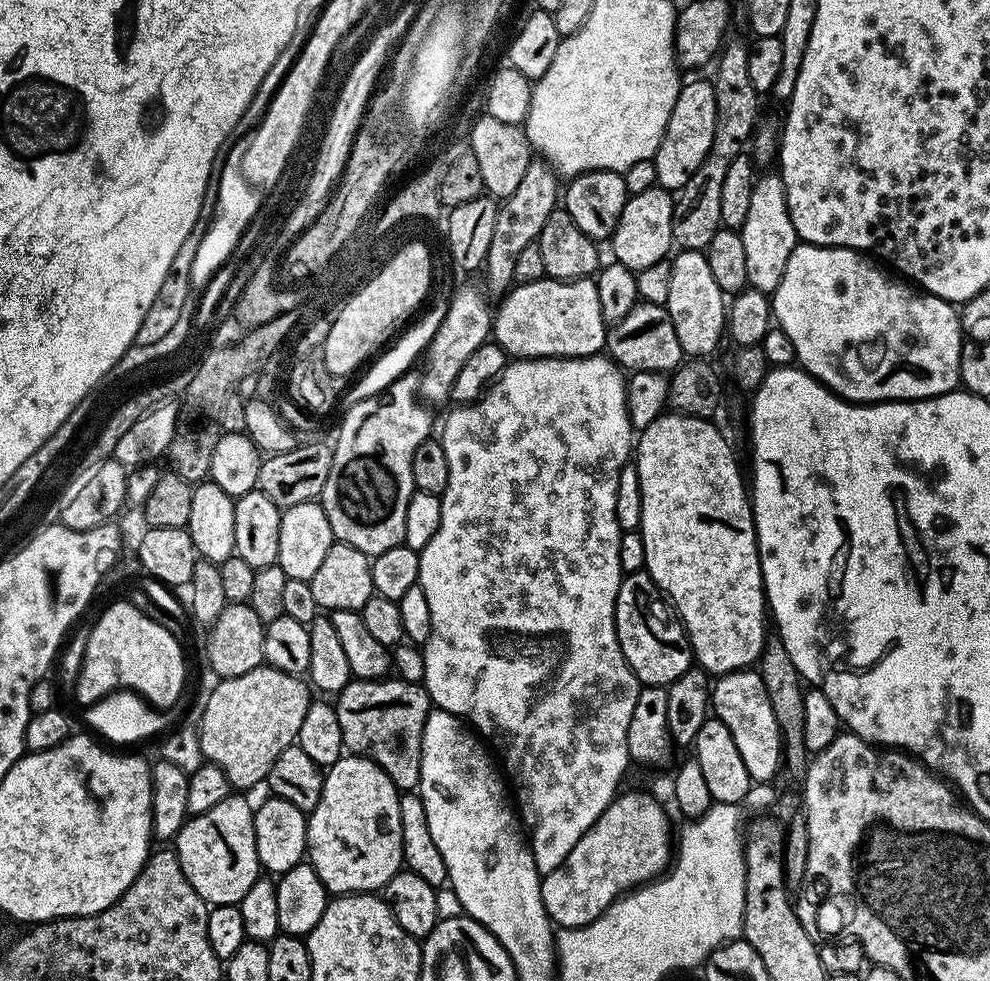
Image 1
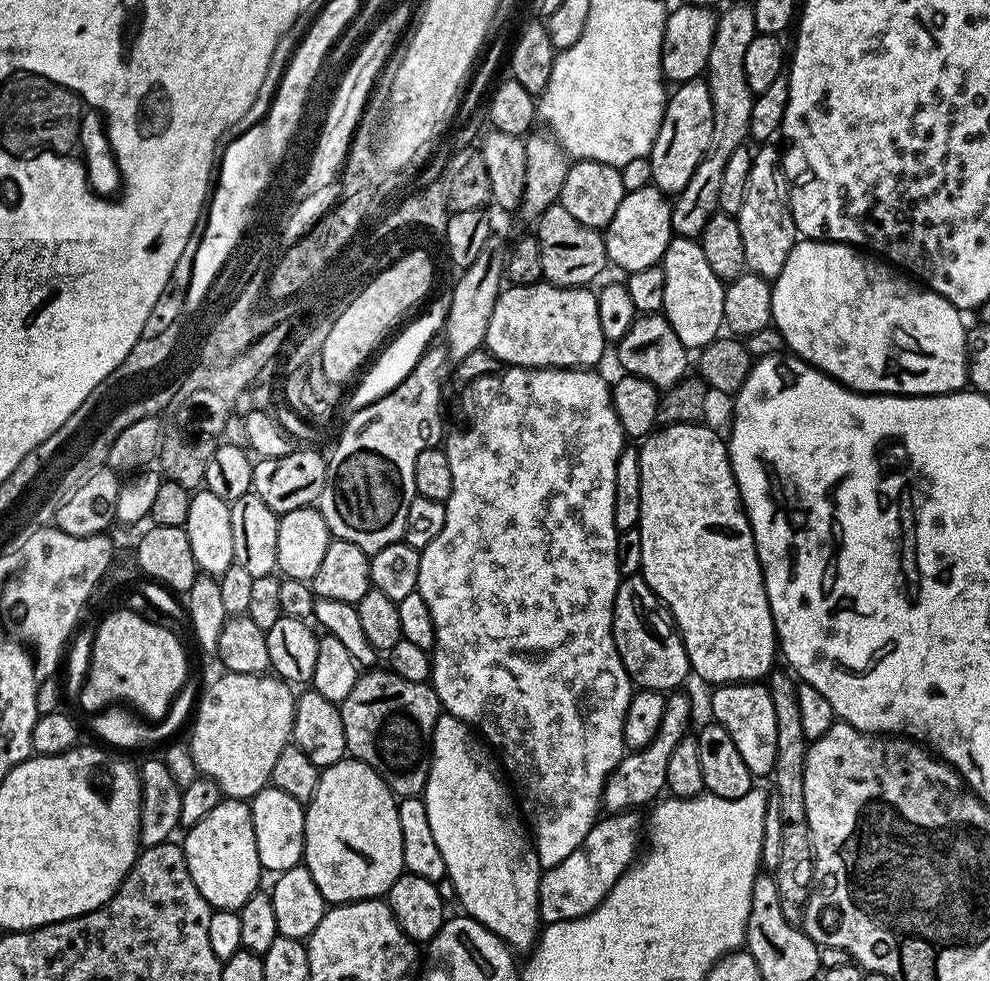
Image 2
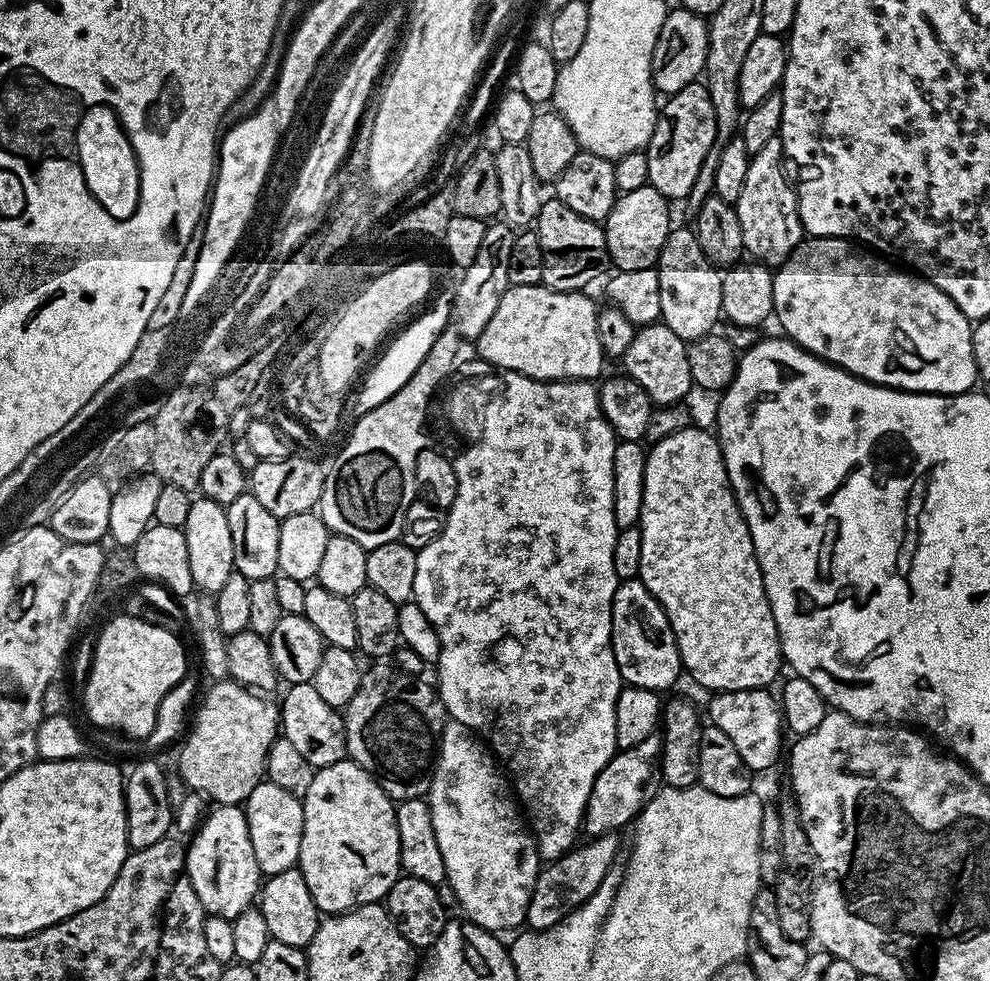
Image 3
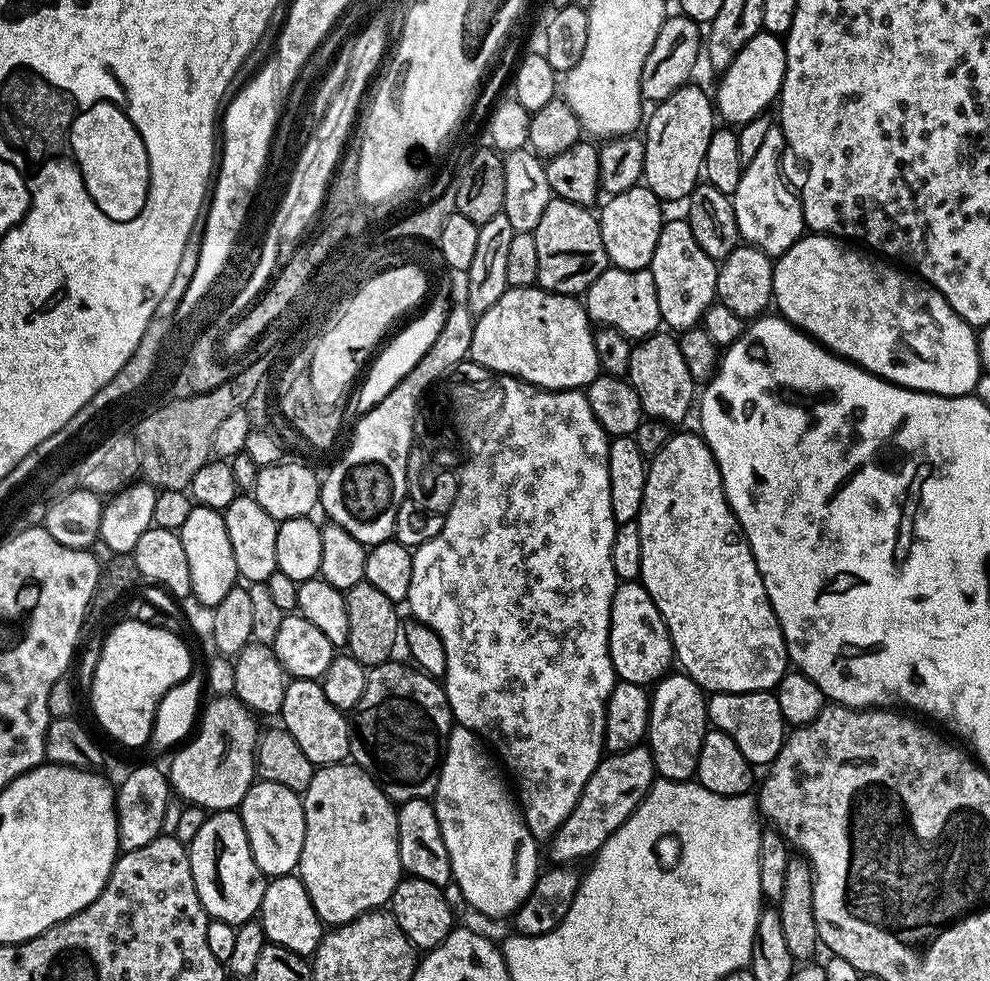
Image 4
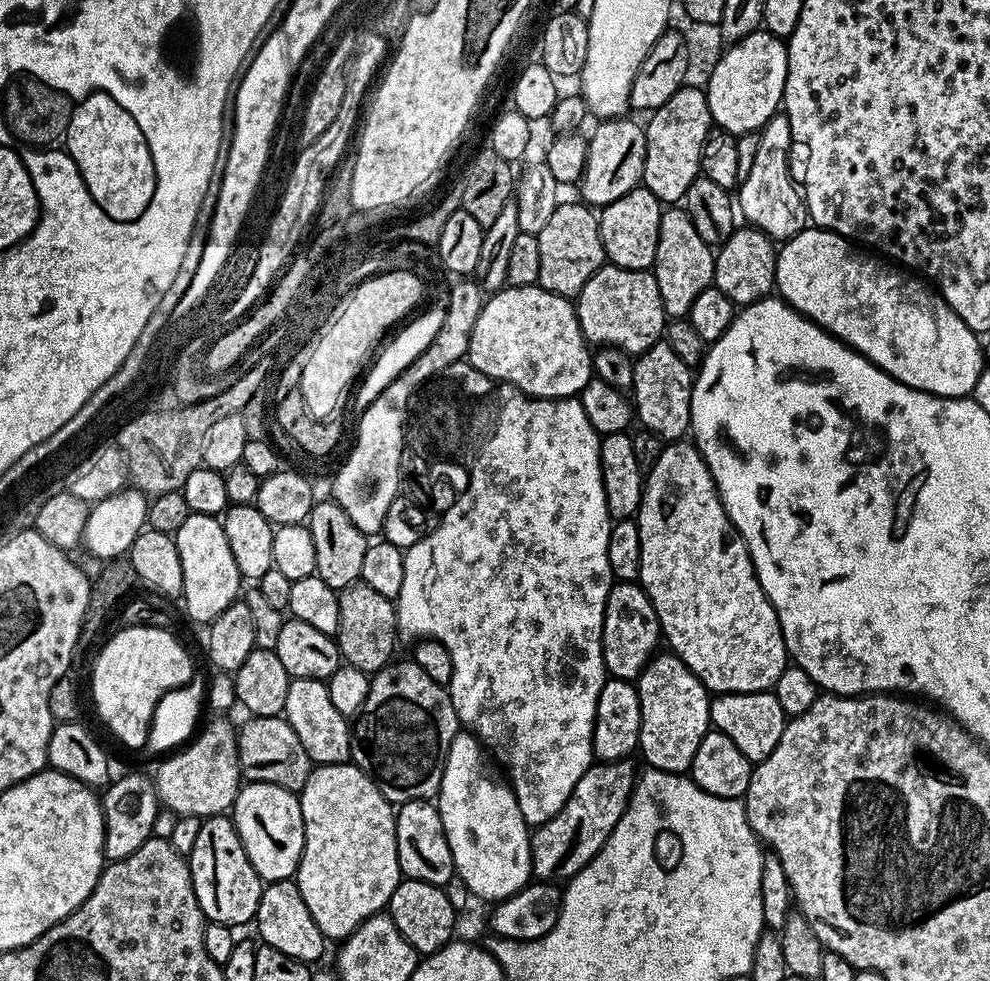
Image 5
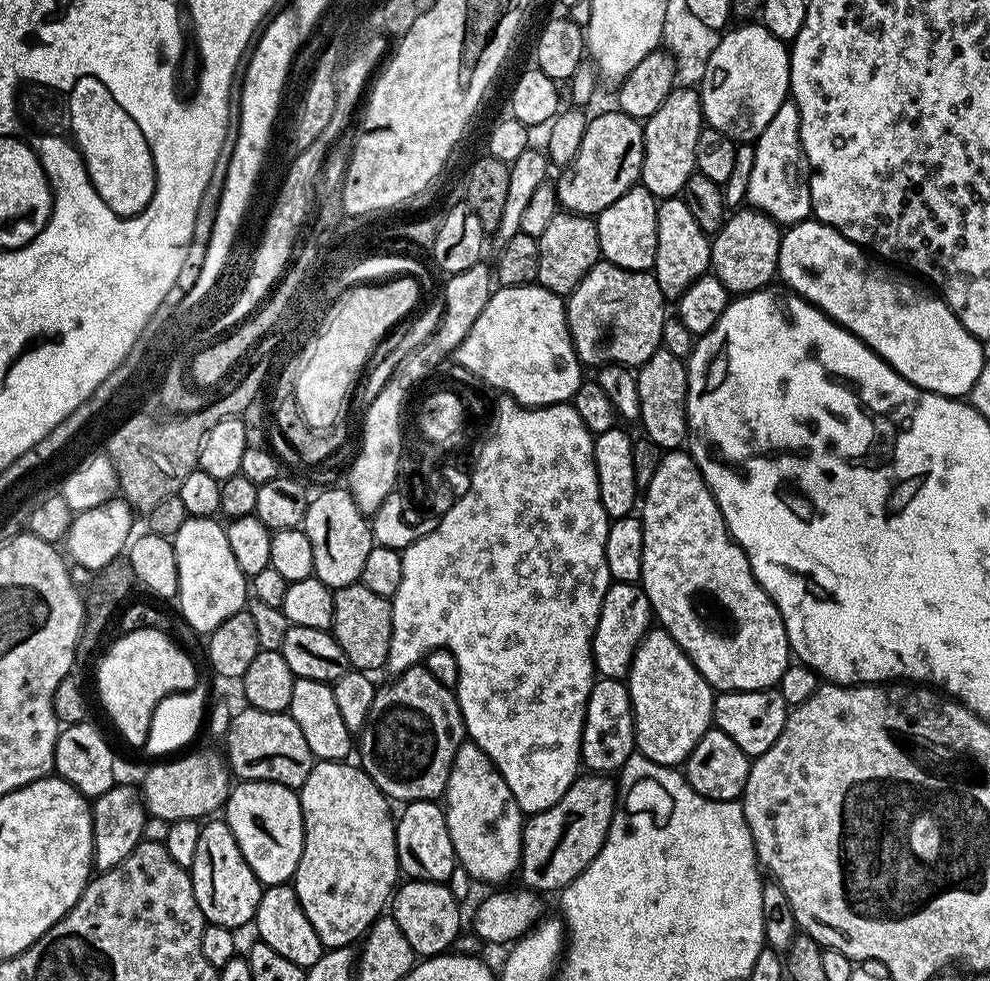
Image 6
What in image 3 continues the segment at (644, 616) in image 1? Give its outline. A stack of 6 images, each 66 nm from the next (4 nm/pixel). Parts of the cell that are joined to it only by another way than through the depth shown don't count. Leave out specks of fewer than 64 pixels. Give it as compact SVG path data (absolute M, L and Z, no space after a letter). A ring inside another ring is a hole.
M639 578L634 580L621 580L616 585L616 593L614 594L614 602L612 603L612 653L617 660L618 670L620 671L621 678L625 685L633 688L645 688L651 692L660 694L663 693L663 688L668 688L675 682L679 676L682 676L682 665L680 662L680 651L678 650L678 642L674 638L674 630L670 626L670 622L666 618L666 614L662 610L662 606L650 594L650 590L646 590L646 586Z

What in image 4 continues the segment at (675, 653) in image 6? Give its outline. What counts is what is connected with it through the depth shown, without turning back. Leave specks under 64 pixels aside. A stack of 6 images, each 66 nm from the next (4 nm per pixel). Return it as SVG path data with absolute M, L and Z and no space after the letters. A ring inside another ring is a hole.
M680 670L661 676L650 692L646 737L657 773L666 780L692 780L702 750L702 738L706 738L709 730L708 702L700 685Z

